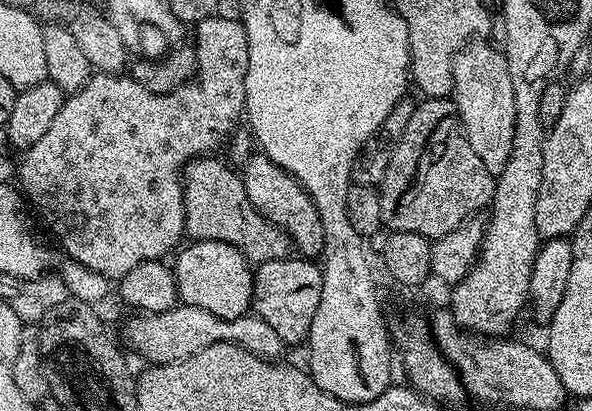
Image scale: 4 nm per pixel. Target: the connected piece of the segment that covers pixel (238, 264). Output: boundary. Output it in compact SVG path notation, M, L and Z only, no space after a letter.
M194 240L185 243L175 253L174 259L176 259L174 271L176 273L176 286L180 295L179 303L198 306L202 310L207 310L209 314L227 320L249 315L252 308L252 274L254 268L234 246L217 240Z

